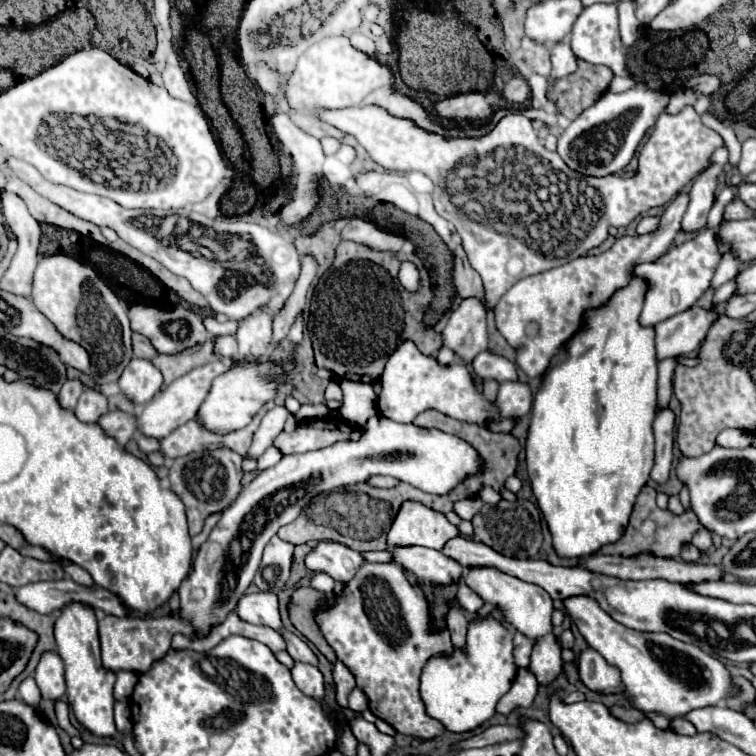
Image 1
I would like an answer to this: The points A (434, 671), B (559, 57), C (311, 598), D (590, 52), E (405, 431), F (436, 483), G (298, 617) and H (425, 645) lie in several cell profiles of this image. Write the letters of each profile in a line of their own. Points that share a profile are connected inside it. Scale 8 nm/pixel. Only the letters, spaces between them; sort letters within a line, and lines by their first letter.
A
B
C G
D
E F
H

